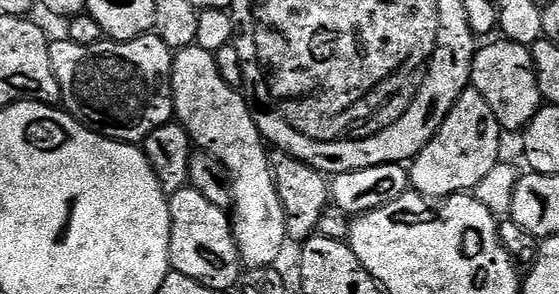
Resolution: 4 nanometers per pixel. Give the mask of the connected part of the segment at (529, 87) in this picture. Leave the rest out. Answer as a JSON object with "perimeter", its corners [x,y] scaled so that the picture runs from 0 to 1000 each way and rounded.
{"perimeter":[[[898,129],[886,133],[871,143],[880,150],[871,150],[866,163],[862,153],[843,201],[839,286],[860,320],[860,333],[868,333],[868,347],[875,347],[875,374],[882,374],[894,439],[907,446],[909,435],[911,446],[927,452],[941,435],[968,364],[953,197],[945,153]]]}

